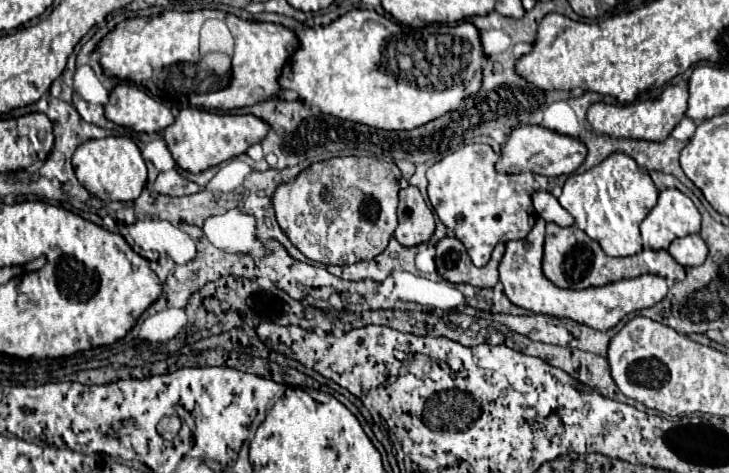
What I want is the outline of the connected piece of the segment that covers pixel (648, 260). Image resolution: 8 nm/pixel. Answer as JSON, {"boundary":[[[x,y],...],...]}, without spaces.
{"boundary":[[[556,223],[546,225],[546,243],[544,243],[544,275],[558,287],[564,289],[588,289],[596,285],[606,285],[620,281],[622,277],[638,277],[642,273],[654,273],[660,277],[666,277],[668,281],[676,281],[684,277],[684,267],[678,265],[668,251],[650,251],[644,249],[638,255],[632,257],[608,257],[602,247],[590,239],[584,231],[580,231],[576,225],[572,227],[560,227]]]}

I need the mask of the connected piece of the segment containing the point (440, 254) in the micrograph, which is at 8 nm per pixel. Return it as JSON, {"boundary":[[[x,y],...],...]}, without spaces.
{"boundary":[[[444,237],[436,245],[438,273],[450,283],[468,283],[474,287],[494,287],[498,283],[498,263],[504,255],[504,245],[494,247],[492,259],[484,267],[476,267],[464,245],[456,237]]]}

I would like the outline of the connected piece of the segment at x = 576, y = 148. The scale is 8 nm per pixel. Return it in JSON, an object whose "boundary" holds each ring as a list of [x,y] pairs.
{"boundary":[[[520,125],[510,131],[510,137],[506,145],[500,151],[498,171],[502,173],[540,173],[546,177],[560,177],[574,173],[586,159],[588,149],[580,139],[558,135],[550,129],[544,129],[540,125]]]}

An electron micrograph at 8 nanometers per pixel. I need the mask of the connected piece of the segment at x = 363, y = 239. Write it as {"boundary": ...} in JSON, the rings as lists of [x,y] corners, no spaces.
{"boundary":[[[332,157],[304,169],[292,183],[282,183],[274,193],[274,211],[280,229],[286,237],[312,261],[324,265],[352,265],[358,261],[374,259],[380,255],[394,229],[398,225],[398,191],[400,191],[400,169],[394,163],[380,161],[376,157]]]}

